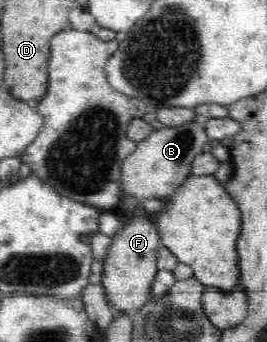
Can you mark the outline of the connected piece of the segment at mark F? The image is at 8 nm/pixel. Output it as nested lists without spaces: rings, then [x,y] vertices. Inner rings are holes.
[[[143,214],[131,217],[128,223],[111,238],[111,248],[103,260],[100,284],[105,289],[108,304],[115,308],[118,314],[139,311],[147,304],[149,297],[152,297],[151,286],[158,273],[157,260],[160,247],[156,226]]]

